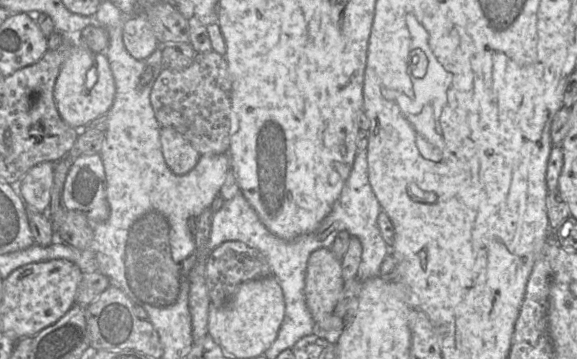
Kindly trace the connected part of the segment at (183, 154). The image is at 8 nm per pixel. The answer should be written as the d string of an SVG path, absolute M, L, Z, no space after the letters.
M160 128L160 142L165 163L175 175L187 174L200 159L190 142L172 128Z

